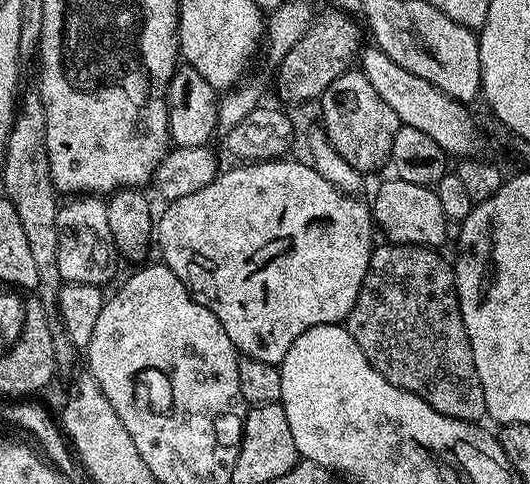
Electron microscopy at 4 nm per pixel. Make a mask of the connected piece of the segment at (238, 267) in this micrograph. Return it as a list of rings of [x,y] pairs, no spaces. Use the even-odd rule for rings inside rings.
[[[273,160],[271,162],[257,162],[255,164],[236,164],[233,170],[225,169],[217,174],[216,179],[206,188],[198,188],[198,192],[190,192],[190,196],[182,196],[177,202],[169,202],[163,208],[164,215],[159,215],[154,226],[154,238],[160,242],[160,254],[163,265],[168,266],[178,280],[192,291],[200,303],[226,328],[226,336],[236,345],[237,351],[243,357],[262,360],[279,364],[290,352],[290,344],[315,326],[335,326],[343,323],[348,317],[348,313],[354,308],[358,300],[358,292],[362,288],[362,280],[366,280],[366,272],[370,264],[370,256],[374,249],[372,242],[372,230],[374,234],[374,219],[367,201],[363,202],[363,197],[354,194],[343,194],[330,180],[318,176],[318,172],[307,161],[288,162],[289,160]]]

